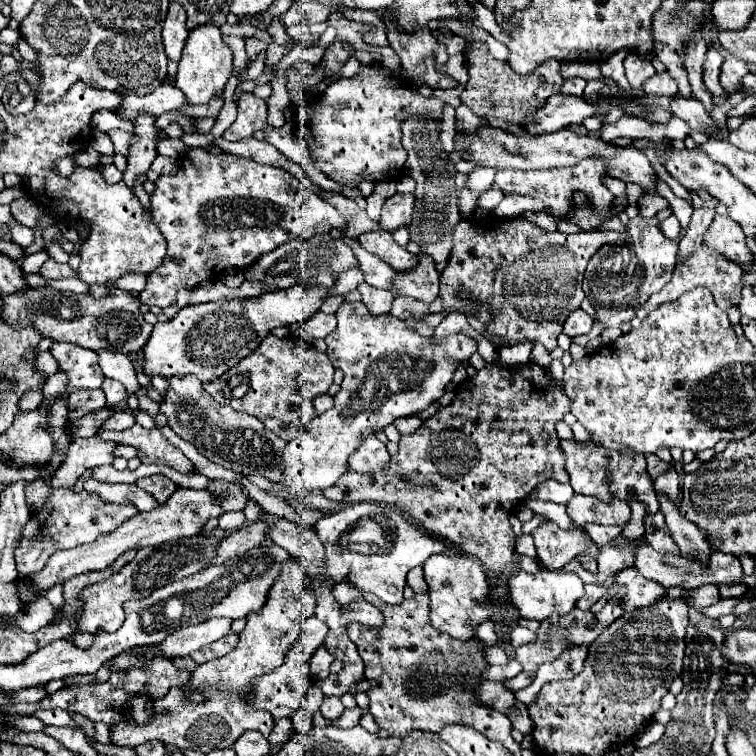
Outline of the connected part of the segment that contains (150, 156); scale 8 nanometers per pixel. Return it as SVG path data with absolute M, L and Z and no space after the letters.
M141 116L137 118L135 122L135 134L139 136L133 146L131 146L131 152L129 152L129 158L127 158L127 170L123 174L123 182L127 184L127 188L131 188L135 192L135 184L137 184L137 178L143 176L145 172L149 172L151 168L151 162L155 160L157 156L157 144L155 144L155 136L159 134L155 128L153 128L153 122L155 118L151 116Z

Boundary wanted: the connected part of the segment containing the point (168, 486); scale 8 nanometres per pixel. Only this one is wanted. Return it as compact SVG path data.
M157 474L157 476L147 476L147 478L139 478L135 484L137 484L139 488L143 488L145 492L153 494L161 503L165 502L165 500L177 490L177 486L175 486L169 478L161 476L161 474Z

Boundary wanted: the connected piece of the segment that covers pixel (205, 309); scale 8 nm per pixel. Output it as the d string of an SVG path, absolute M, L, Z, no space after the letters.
M321 274L313 280L297 282L287 290L267 292L257 298L221 298L217 302L183 306L171 320L157 322L153 326L151 338L143 348L143 374L149 378L193 374L203 384L209 384L249 356L273 328L305 322L311 314L315 314L333 282L335 276Z

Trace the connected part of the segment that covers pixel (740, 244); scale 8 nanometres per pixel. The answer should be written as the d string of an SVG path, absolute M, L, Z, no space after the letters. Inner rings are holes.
M715 216L711 226L707 228L703 240L713 244L723 256L727 256L733 264L751 264L751 250L745 244L745 234L741 226L729 216Z

